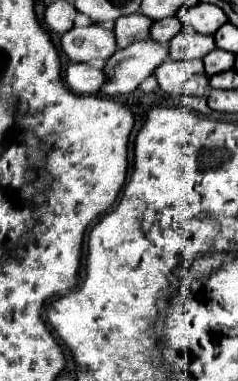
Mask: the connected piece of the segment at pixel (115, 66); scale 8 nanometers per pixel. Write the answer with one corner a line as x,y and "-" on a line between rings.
145,39
131,47
117,49
105,65
107,83
101,87
105,95
123,95
135,91
153,71
169,57
169,45

